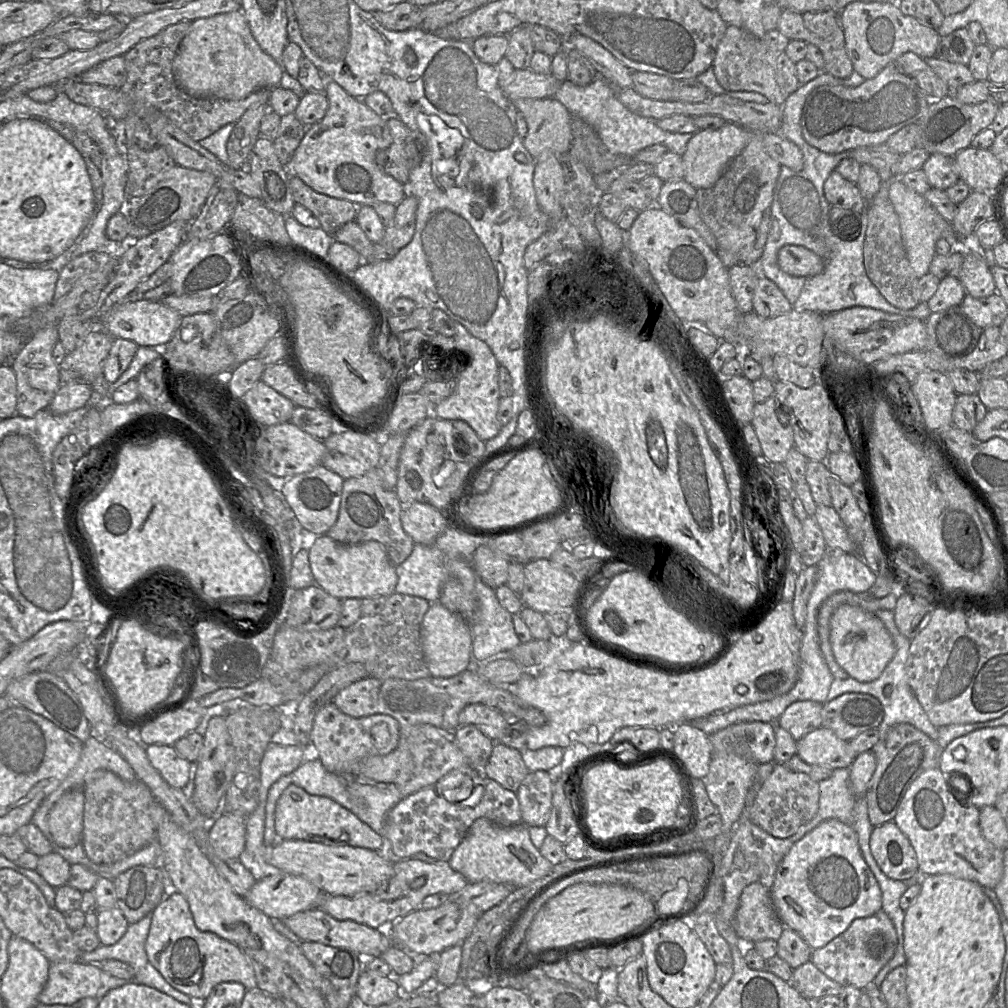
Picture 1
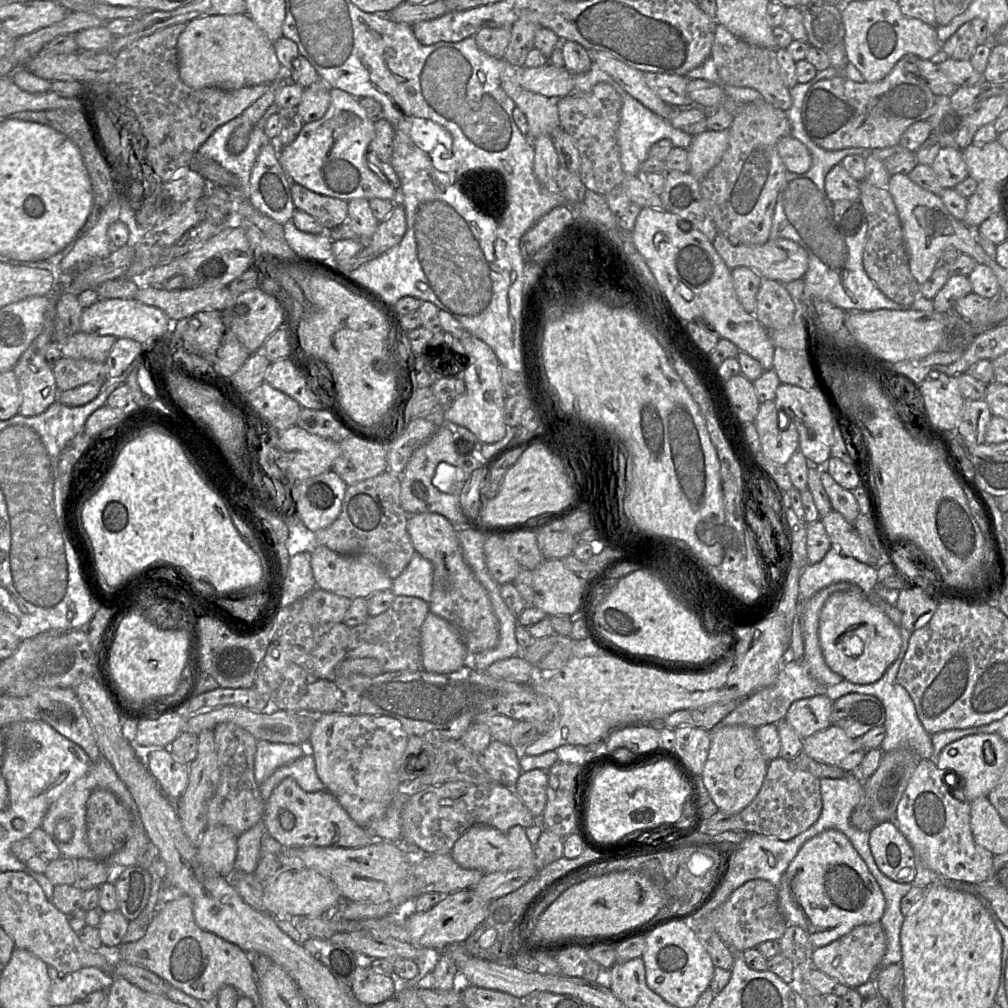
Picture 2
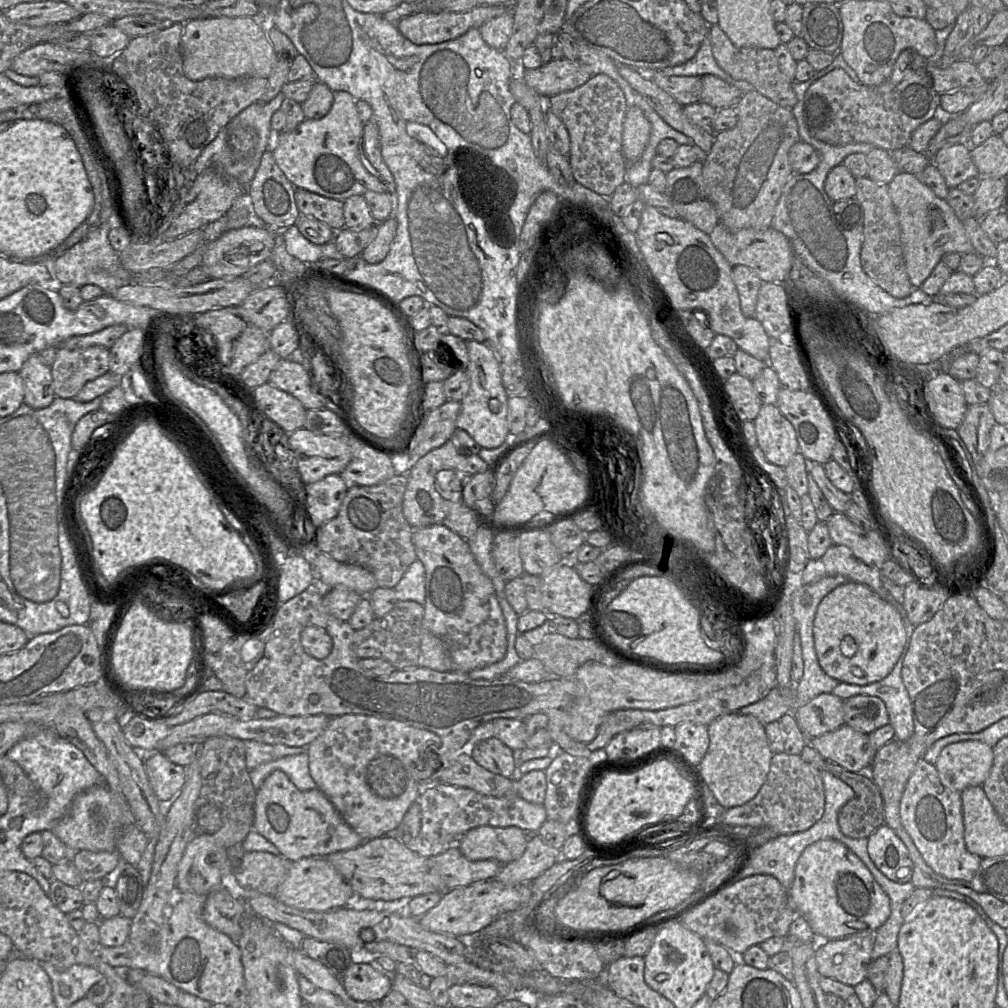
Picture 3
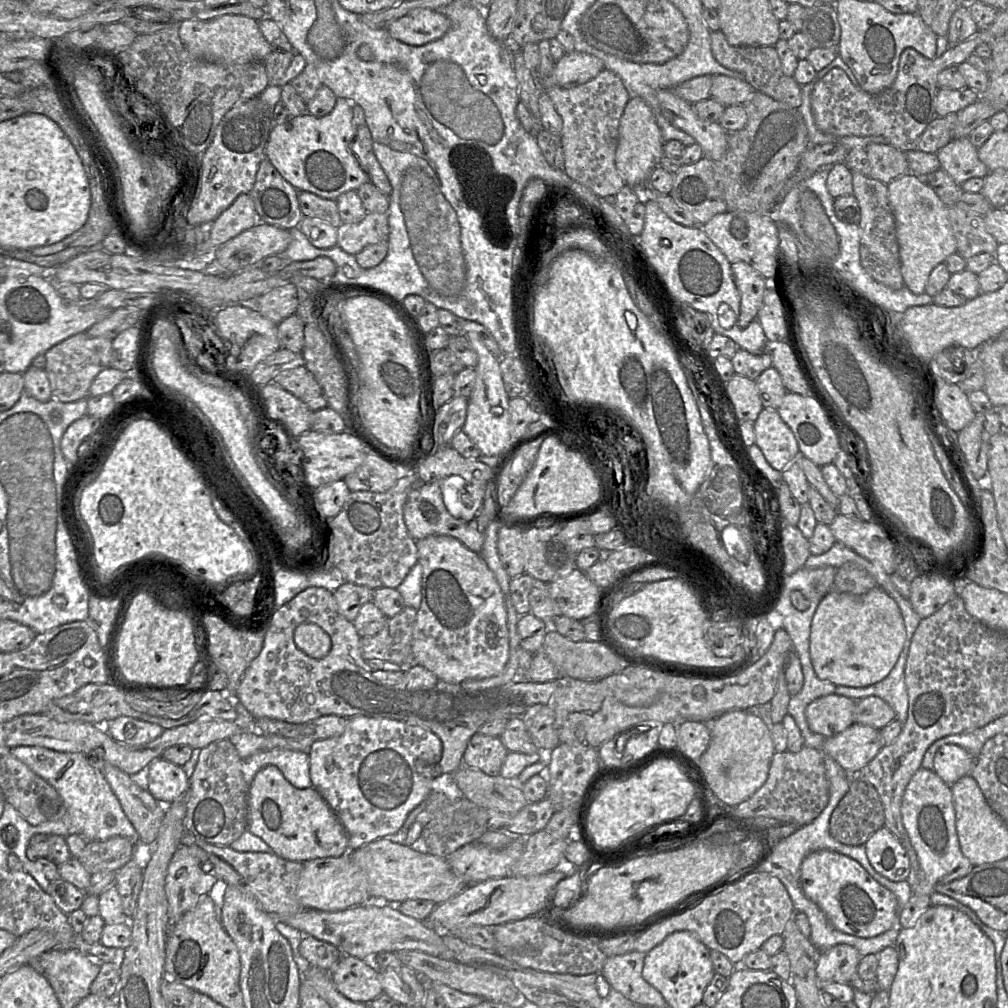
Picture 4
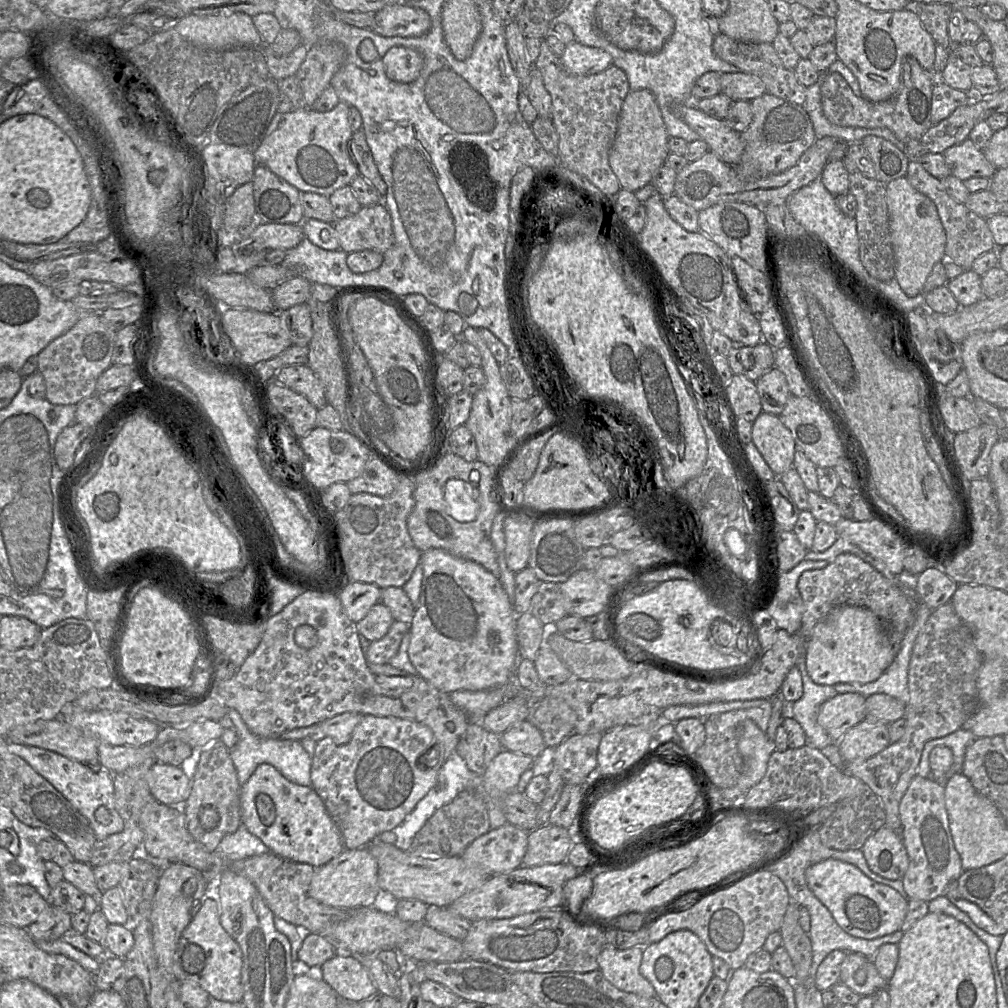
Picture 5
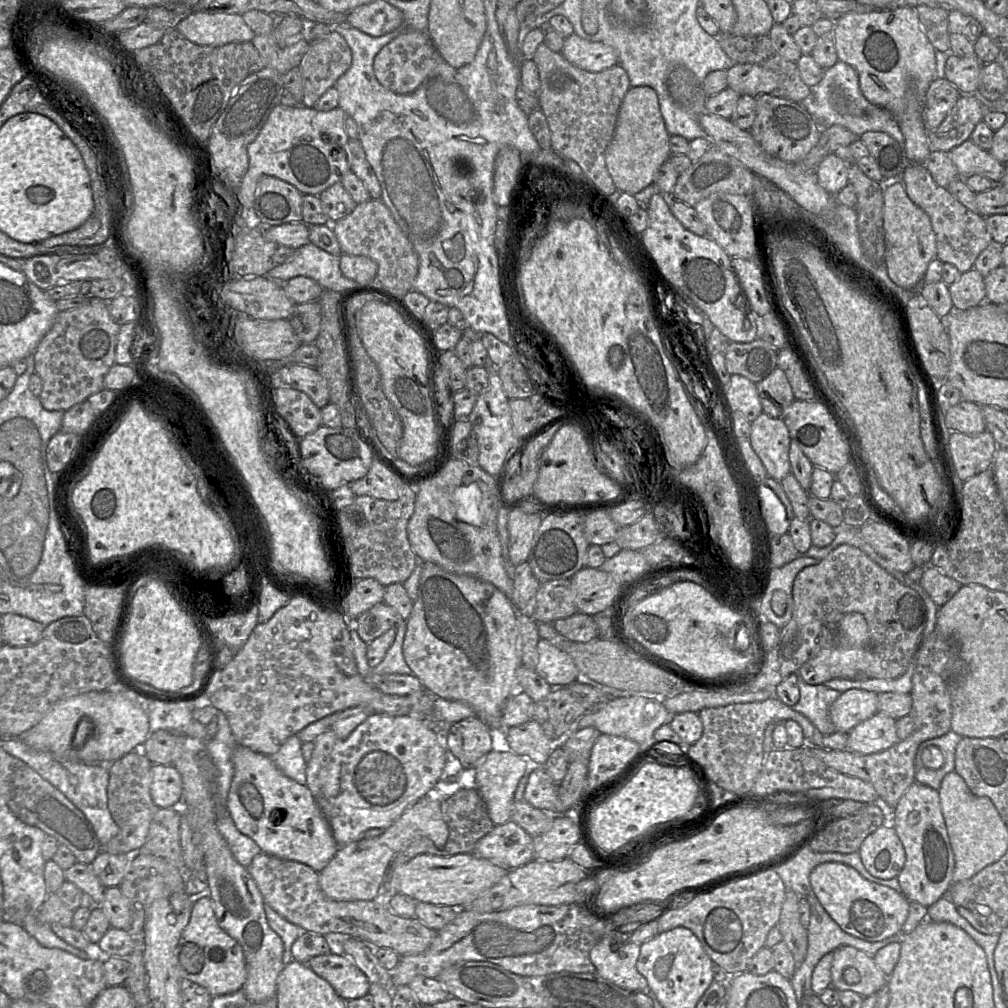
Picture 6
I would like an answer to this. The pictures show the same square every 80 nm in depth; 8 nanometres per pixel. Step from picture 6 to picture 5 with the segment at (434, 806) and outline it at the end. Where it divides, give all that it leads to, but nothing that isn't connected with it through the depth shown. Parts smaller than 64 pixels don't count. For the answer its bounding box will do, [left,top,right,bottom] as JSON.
[308,847,380,909]

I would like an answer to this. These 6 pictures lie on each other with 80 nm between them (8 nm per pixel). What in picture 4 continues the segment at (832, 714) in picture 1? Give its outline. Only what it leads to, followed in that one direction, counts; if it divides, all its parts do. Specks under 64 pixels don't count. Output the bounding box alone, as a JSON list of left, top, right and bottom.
[854,696,895,729]

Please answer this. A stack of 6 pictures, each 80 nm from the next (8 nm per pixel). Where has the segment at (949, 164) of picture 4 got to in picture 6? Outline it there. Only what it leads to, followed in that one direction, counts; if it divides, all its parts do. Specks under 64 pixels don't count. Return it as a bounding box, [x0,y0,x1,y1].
[948,139,1005,184]

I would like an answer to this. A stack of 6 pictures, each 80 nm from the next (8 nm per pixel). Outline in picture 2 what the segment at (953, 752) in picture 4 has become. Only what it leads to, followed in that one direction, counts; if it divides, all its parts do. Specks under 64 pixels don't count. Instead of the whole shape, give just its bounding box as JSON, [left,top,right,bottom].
[935,733,1007,802]

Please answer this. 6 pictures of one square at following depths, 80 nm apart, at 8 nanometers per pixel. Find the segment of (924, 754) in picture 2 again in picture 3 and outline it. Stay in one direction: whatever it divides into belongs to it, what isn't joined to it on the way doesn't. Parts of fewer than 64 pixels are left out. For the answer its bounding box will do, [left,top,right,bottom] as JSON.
[831,601,917,741]

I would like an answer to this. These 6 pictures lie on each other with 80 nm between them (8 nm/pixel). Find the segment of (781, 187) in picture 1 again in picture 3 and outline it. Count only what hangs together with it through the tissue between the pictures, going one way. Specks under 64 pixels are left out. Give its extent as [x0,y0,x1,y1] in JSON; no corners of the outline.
[771,53,935,315]

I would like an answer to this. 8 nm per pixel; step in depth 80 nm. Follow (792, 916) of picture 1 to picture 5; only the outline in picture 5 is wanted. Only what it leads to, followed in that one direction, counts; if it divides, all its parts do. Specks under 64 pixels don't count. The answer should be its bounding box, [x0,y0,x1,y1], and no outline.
[805,859,908,940]

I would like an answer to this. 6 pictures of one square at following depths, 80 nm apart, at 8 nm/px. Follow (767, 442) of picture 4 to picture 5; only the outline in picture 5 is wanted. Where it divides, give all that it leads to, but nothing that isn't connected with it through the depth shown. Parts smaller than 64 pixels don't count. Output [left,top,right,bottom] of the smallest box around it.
[751,413,795,476]

